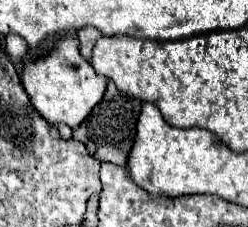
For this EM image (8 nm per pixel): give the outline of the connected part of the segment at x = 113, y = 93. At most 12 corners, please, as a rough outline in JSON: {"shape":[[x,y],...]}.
{"shape":[[109,81],[73,137],[125,167],[141,101]]}

